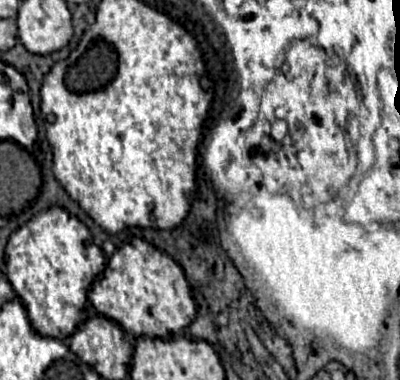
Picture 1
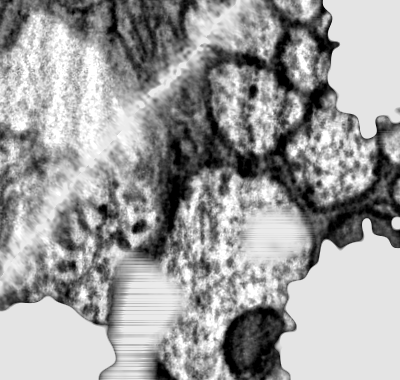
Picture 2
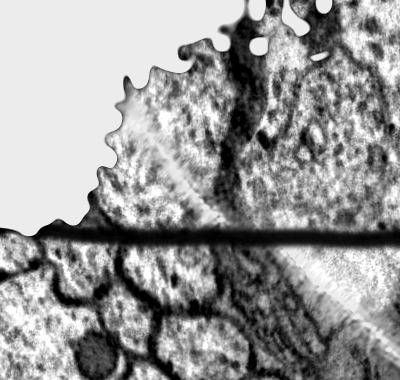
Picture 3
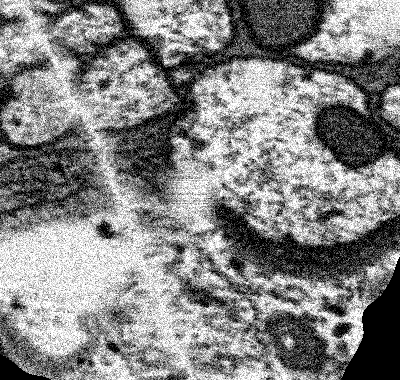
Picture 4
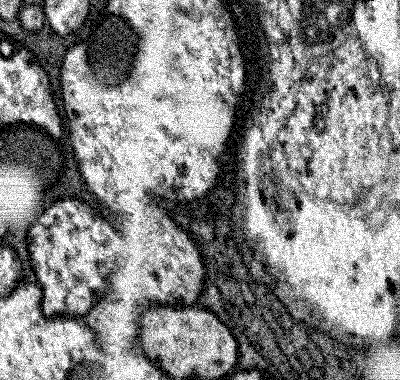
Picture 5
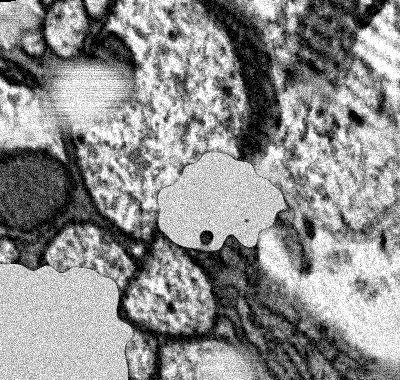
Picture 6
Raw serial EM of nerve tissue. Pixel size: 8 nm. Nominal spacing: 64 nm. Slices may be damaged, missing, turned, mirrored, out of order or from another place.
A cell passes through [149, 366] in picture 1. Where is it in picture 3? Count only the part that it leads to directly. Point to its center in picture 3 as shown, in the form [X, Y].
[200, 351]

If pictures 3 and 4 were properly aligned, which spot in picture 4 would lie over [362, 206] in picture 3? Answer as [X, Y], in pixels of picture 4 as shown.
[121, 327]

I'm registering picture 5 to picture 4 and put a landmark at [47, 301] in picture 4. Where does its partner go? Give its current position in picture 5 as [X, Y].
[372, 262]

